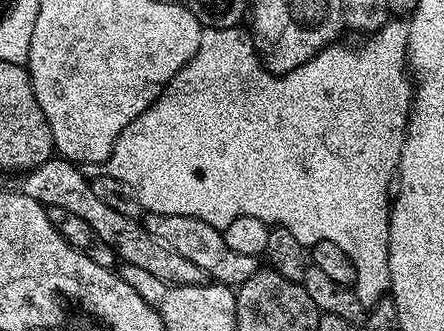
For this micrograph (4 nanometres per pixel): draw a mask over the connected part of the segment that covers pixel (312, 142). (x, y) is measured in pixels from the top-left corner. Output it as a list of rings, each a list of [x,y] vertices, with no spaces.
[[[388,21],[364,41],[360,47],[339,47],[328,45],[314,55],[297,71],[291,71],[282,77],[271,75],[258,56],[254,42],[247,38],[246,32],[240,28],[205,29],[197,53],[180,69],[167,86],[160,91],[155,102],[141,117],[137,117],[117,137],[113,145],[113,153],[105,164],[106,174],[121,181],[131,188],[137,197],[140,208],[153,215],[184,215],[197,217],[209,225],[220,229],[228,227],[237,217],[257,217],[257,221],[284,227],[306,249],[314,243],[333,241],[344,253],[349,253],[353,261],[357,294],[364,309],[377,305],[390,292],[389,277],[389,225],[391,224],[391,204],[393,199],[393,180],[399,169],[399,154],[403,148],[403,137],[407,134],[407,117],[411,112],[413,83],[409,78],[407,66],[407,23]]]

